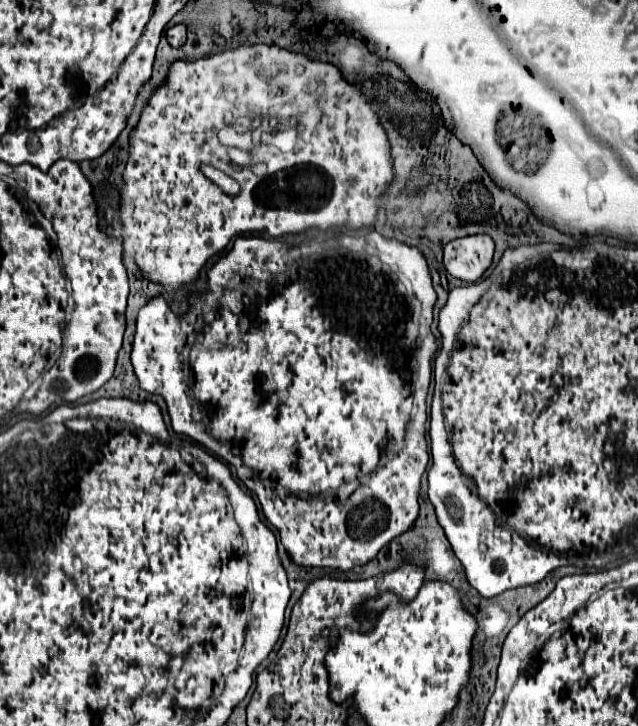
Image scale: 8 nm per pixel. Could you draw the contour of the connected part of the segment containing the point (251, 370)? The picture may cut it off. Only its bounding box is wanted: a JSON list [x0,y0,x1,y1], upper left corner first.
[130,230,438,570]

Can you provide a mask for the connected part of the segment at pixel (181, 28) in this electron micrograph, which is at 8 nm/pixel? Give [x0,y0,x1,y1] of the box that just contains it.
[166,24,186,48]

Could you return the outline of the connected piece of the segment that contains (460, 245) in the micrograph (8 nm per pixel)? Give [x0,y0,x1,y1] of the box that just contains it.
[444,234,494,282]

